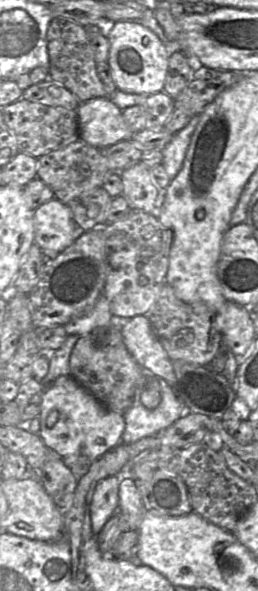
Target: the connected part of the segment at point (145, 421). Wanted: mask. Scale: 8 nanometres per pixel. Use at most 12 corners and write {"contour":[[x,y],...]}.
{"contour":[[156,378],[161,402],[154,409],[135,392],[123,414],[120,443],[132,444],[171,426],[185,406],[165,379]]}

